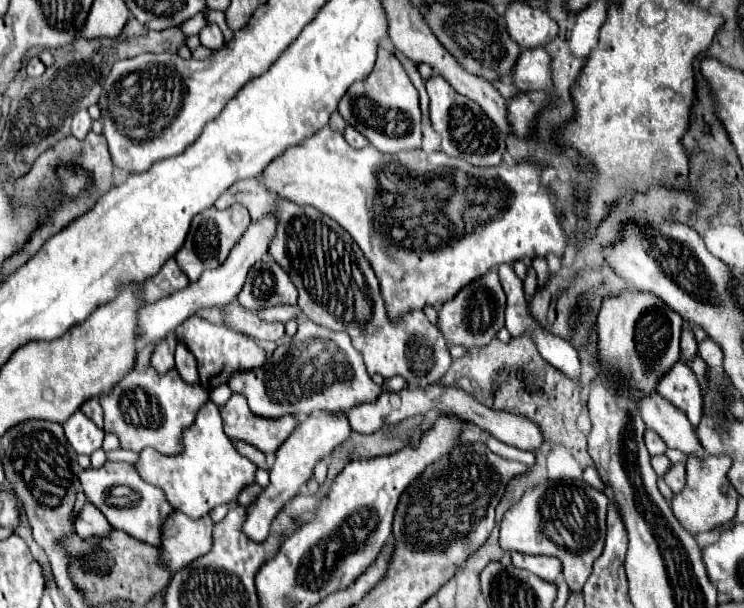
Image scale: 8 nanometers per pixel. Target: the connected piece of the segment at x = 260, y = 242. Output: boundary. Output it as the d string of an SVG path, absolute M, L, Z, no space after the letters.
M266 216L264 220L260 220L260 224L252 224L248 228L248 232L240 238L236 248L232 248L228 260L220 268L204 272L188 288L184 288L180 292L174 292L172 296L164 298L164 300L142 306L140 312L138 312L138 346L148 346L152 342L160 342L166 334L174 332L188 316L196 314L200 308L230 304L240 294L240 290L244 286L244 280L246 280L246 274L252 268L252 264L256 264L256 260L260 260L268 252L268 248L266 248L268 246L268 236L272 236L274 230L276 230L276 224L274 224L272 216Z

